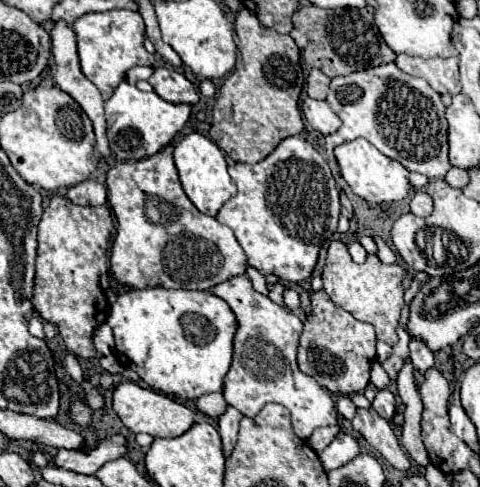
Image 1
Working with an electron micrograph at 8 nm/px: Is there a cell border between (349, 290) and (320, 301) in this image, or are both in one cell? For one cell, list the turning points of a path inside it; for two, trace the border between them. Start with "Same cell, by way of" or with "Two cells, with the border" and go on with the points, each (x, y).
Two cells, with the border (324, 290), (331, 297), (335, 305), (351, 313), (355, 319), (373, 325), (376, 331), (376, 340)

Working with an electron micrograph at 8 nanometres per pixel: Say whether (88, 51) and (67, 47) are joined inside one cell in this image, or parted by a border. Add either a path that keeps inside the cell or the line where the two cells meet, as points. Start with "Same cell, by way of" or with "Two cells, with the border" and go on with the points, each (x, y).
Two cells, with the border (73, 26), (73, 31), (77, 34), (77, 51), (79, 52), (81, 69), (97, 86), (104, 101)

